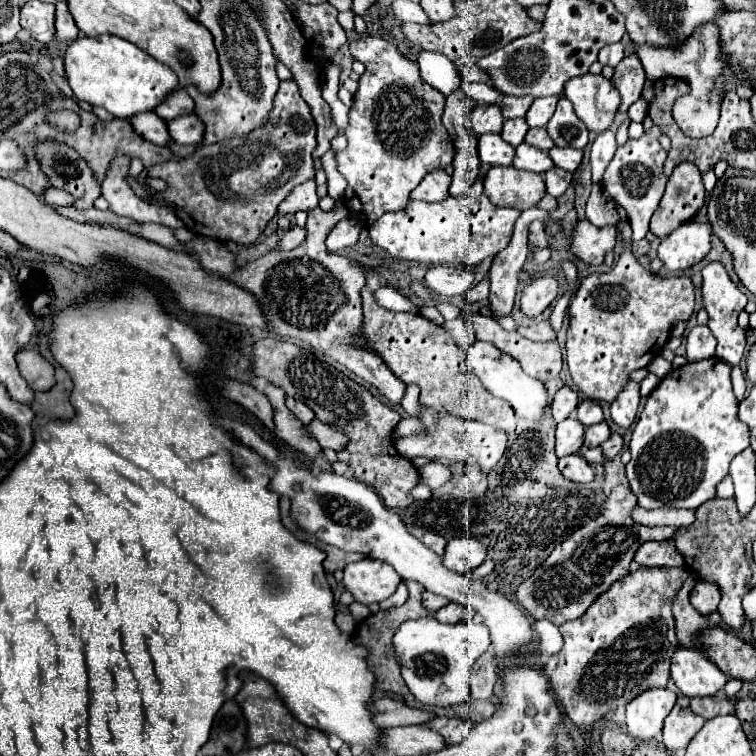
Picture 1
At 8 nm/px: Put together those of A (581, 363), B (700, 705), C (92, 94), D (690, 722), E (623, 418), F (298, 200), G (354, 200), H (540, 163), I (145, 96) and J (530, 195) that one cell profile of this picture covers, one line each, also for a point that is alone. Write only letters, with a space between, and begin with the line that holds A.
A
B
C I
D
E
F
G
H
J

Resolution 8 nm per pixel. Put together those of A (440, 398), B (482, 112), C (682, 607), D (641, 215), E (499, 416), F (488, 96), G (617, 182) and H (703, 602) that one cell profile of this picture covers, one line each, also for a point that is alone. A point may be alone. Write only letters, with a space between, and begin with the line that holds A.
A E
B
C
D G
F
H

